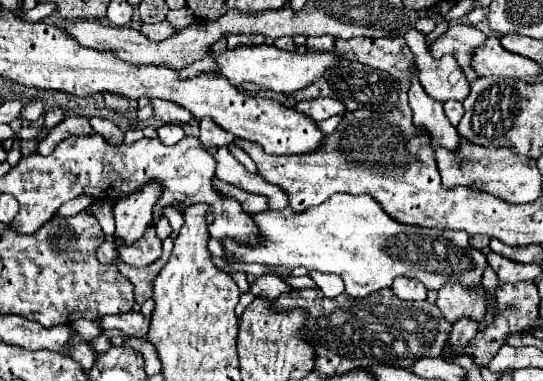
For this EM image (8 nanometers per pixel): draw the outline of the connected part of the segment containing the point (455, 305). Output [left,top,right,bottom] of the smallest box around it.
[436,285,486,323]

